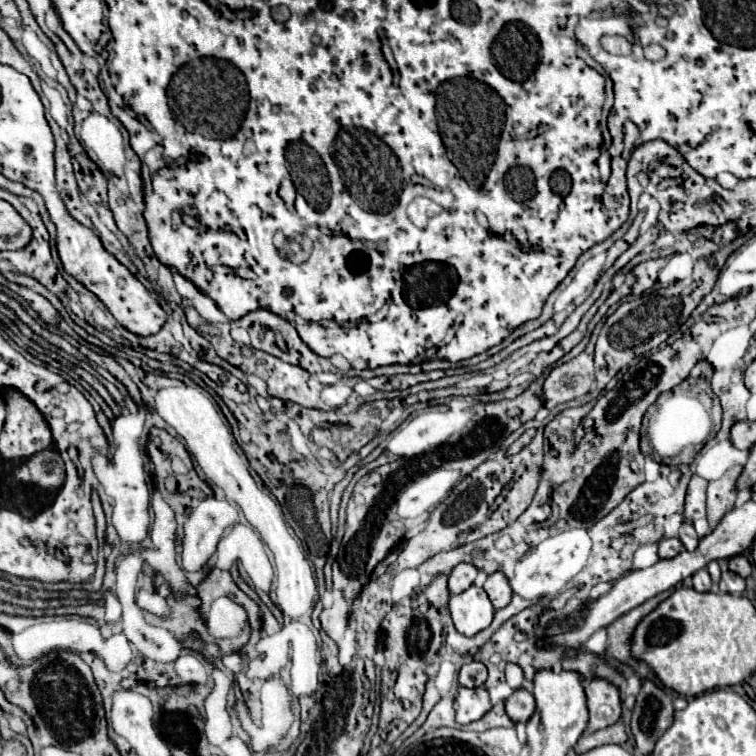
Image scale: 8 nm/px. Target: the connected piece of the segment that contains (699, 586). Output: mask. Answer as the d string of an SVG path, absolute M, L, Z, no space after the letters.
M703 568L701 572L695 572L693 574L693 588L697 590L697 592L709 592L711 590L711 576L709 576L709 572Z

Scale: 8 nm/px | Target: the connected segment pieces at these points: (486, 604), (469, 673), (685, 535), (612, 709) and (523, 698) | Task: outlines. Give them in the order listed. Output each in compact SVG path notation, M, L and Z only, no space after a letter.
M471 586L465 592L451 596L449 610L457 632L463 636L475 636L477 632L485 630L495 614L487 592L477 586Z
M473 660L471 664L461 666L459 670L459 684L465 688L477 688L483 686L483 682L487 680L487 668L483 662Z
M683 524L683 526L681 526L681 530L679 530L679 540L681 540L681 544L685 546L685 550L695 550L697 544L699 544L699 536L697 536L697 532L693 530L691 524Z
M591 680L585 682L583 688L587 696L587 710L589 710L587 734L593 734L601 728L615 724L621 716L619 690L607 680Z
M515 690L513 696L505 702L505 712L511 718L511 722L527 722L535 712L535 698L527 690Z

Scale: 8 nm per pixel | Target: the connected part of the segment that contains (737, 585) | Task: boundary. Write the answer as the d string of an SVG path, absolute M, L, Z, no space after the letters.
M723 570L719 590L727 594L741 594L745 590L745 580L741 576L733 576L733 572L729 570Z

